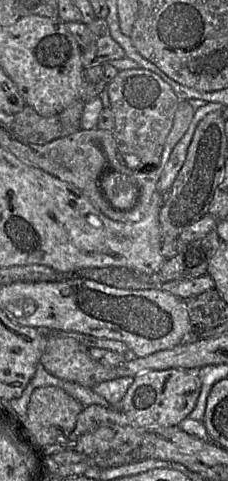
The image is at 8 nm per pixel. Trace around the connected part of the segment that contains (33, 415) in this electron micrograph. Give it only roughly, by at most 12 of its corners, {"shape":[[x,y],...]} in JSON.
{"shape":[[56,386],[33,391],[23,421],[41,447],[65,440],[85,407]]}

